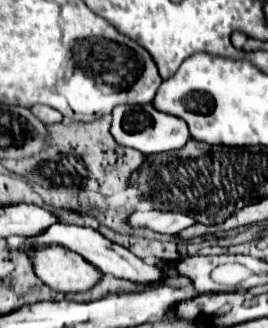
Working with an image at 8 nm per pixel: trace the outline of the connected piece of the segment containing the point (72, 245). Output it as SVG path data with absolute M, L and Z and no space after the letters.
M52 224L52 228L48 228L48 232L44 232L44 236L30 236L24 238L20 242L20 250L24 250L26 254L30 254L32 244L60 244L64 248L70 248L72 252L80 254L82 258L86 258L88 262L92 262L98 270L102 270L104 274L112 274L116 278L122 280L130 280L130 282L140 282L140 284L156 284L156 280L160 280L160 270L150 264L144 262L142 258L134 256L130 250L126 250L120 244L110 242L108 238L104 238L100 232L96 232L94 228L84 228L84 226L66 226L66 224Z

